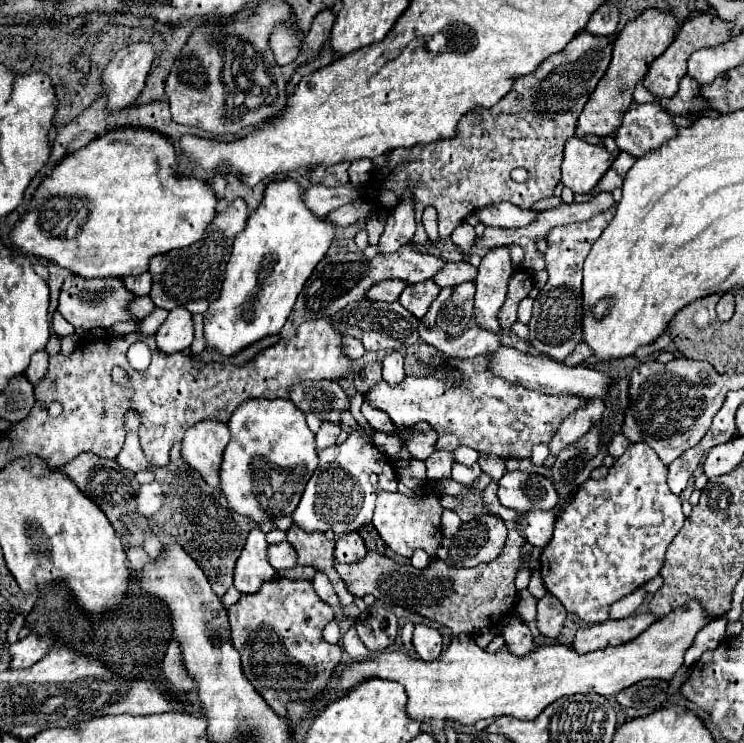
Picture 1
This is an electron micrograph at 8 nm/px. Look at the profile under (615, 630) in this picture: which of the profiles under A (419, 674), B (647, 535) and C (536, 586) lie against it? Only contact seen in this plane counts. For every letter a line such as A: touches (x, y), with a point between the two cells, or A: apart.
A: touches (613, 645)
B: touches (599, 623)
C: apart

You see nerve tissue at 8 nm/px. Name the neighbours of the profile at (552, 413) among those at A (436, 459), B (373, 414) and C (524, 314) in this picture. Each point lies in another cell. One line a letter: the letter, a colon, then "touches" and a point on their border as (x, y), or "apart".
A: touches (444, 449)
B: touches (383, 410)
C: apart

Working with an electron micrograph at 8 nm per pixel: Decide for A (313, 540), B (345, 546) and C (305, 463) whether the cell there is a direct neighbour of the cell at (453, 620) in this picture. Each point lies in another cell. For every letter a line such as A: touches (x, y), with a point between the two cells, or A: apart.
A: touches (342, 580)
B: touches (353, 561)
C: apart

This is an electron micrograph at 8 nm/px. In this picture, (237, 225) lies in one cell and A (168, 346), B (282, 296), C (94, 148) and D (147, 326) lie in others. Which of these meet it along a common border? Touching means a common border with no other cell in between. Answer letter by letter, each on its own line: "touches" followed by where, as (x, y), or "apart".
A: touches (183, 308)
B: touches (226, 265)
C: touches (186, 246)
D: touches (162, 308)

